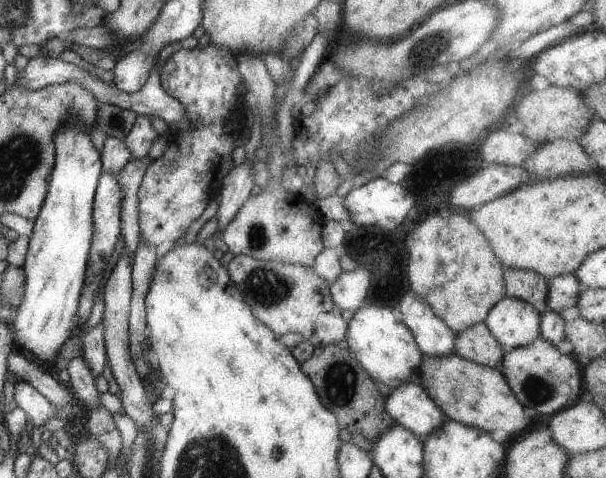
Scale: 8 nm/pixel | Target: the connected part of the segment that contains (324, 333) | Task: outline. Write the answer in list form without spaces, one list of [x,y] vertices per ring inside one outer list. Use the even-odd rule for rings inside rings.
[[[235,255],[227,267],[230,279],[246,299],[246,305],[250,305],[252,313],[276,335],[299,333],[315,348],[347,339],[348,323],[342,317],[343,311],[334,305],[328,281],[322,279],[313,266]]]

